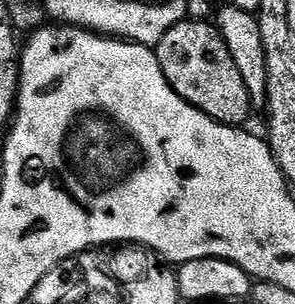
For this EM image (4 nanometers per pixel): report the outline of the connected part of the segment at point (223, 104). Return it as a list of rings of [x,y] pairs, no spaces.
[[[185,21],[174,25],[174,29],[170,29],[166,37],[162,37],[162,41],[154,50],[162,65],[162,73],[166,81],[187,103],[194,105],[214,121],[225,123],[227,127],[240,127],[247,124],[244,122],[247,121],[248,114],[254,106],[252,93],[246,89],[246,81],[238,71],[238,65],[234,63],[234,57],[230,55],[230,49],[215,25],[208,21]]]

